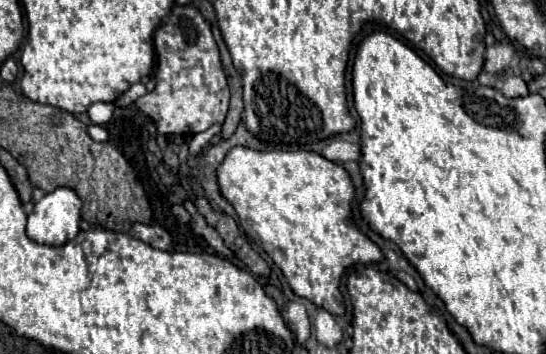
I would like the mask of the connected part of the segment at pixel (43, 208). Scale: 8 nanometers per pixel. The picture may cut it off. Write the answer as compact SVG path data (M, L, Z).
M57 187L55 191L47 193L41 201L35 203L33 213L27 217L27 237L35 243L43 245L63 245L79 233L79 219L81 219L81 199L69 187Z

